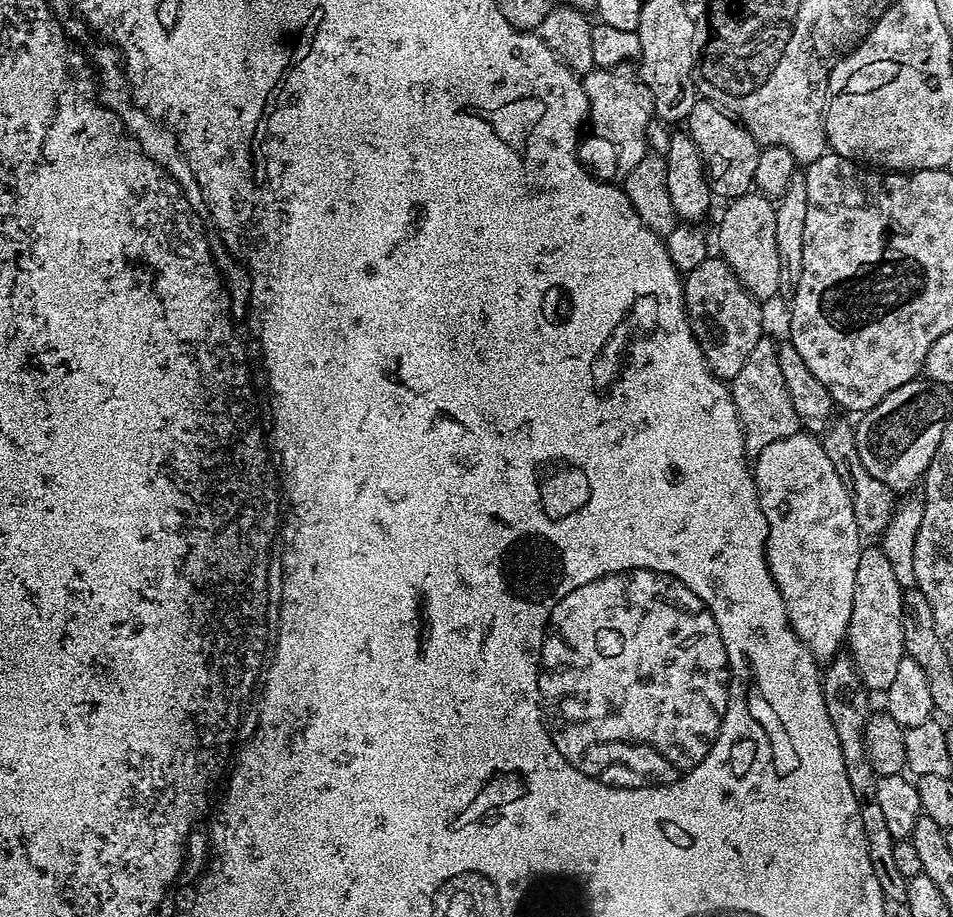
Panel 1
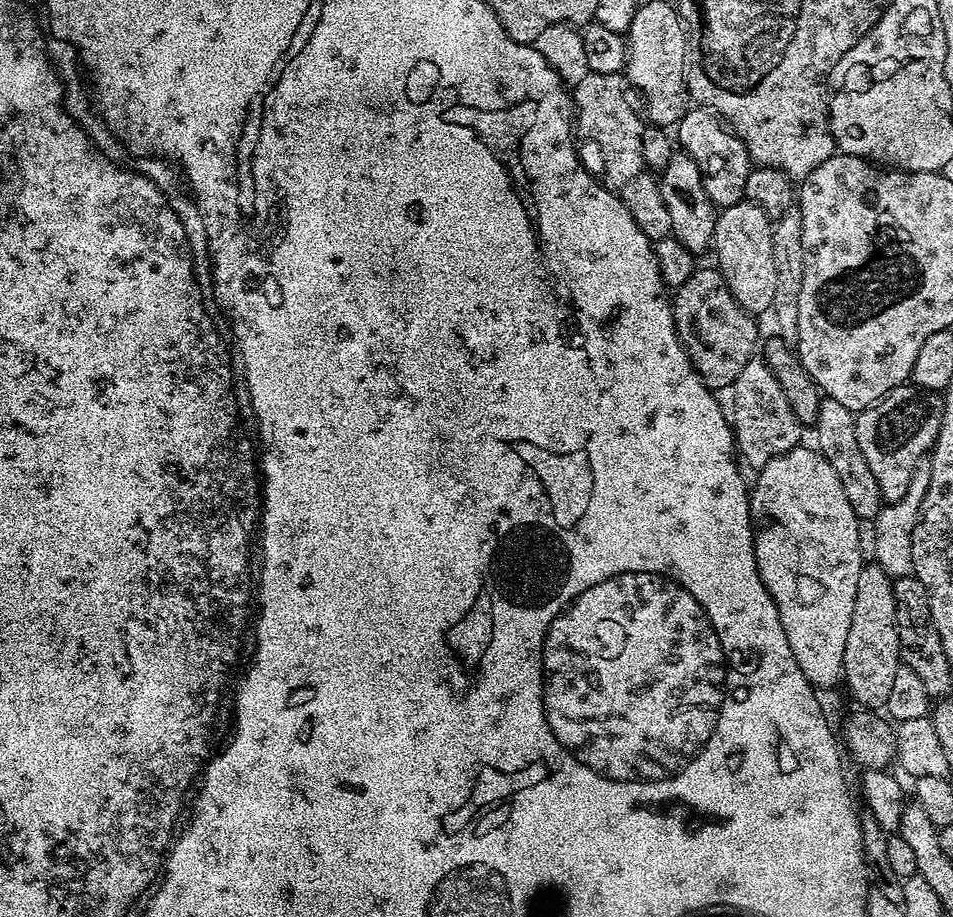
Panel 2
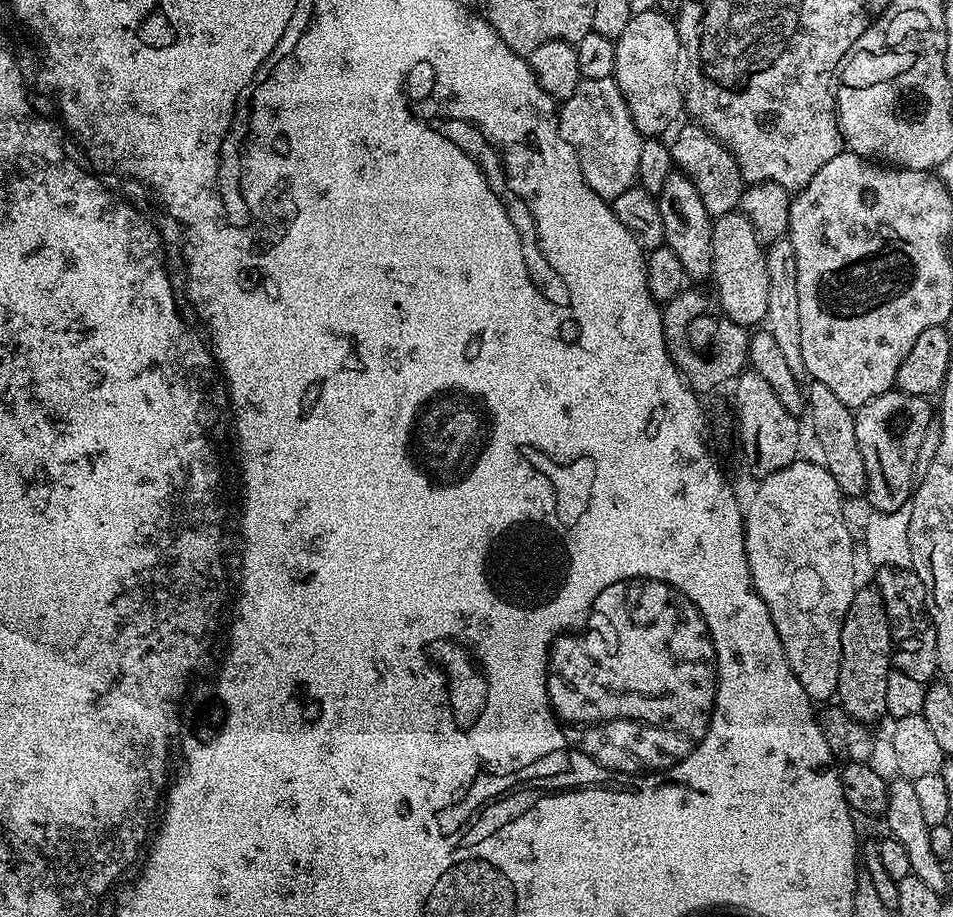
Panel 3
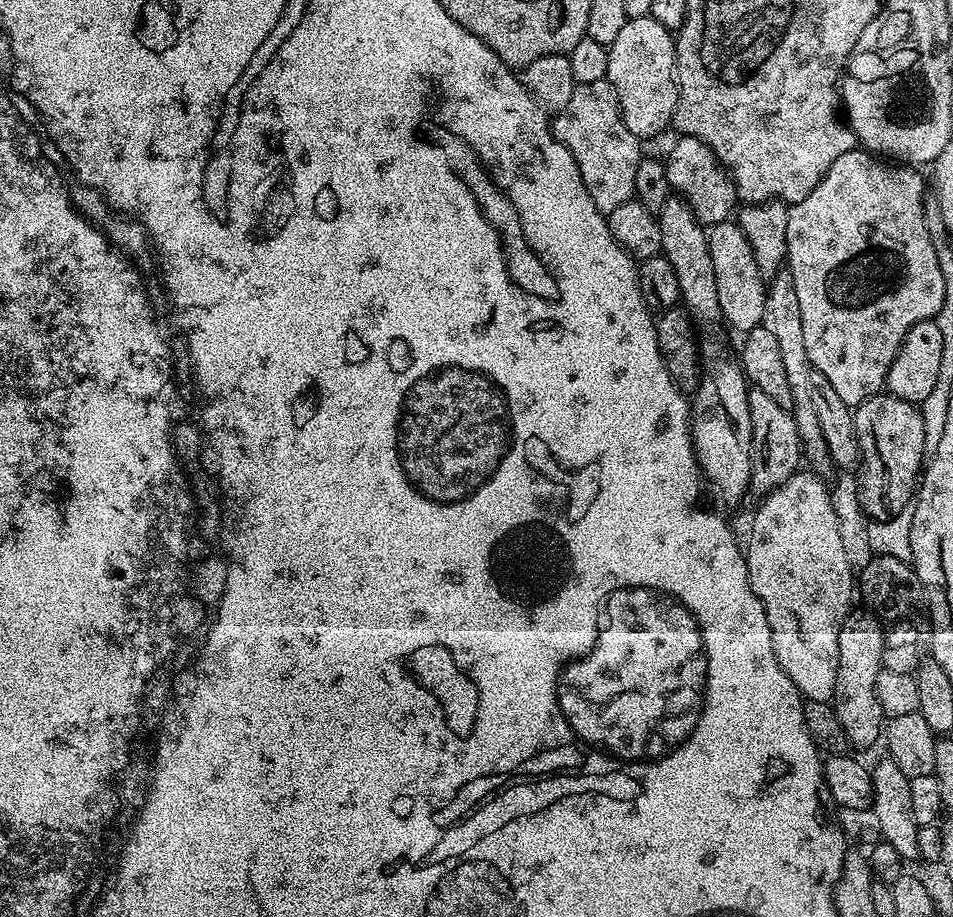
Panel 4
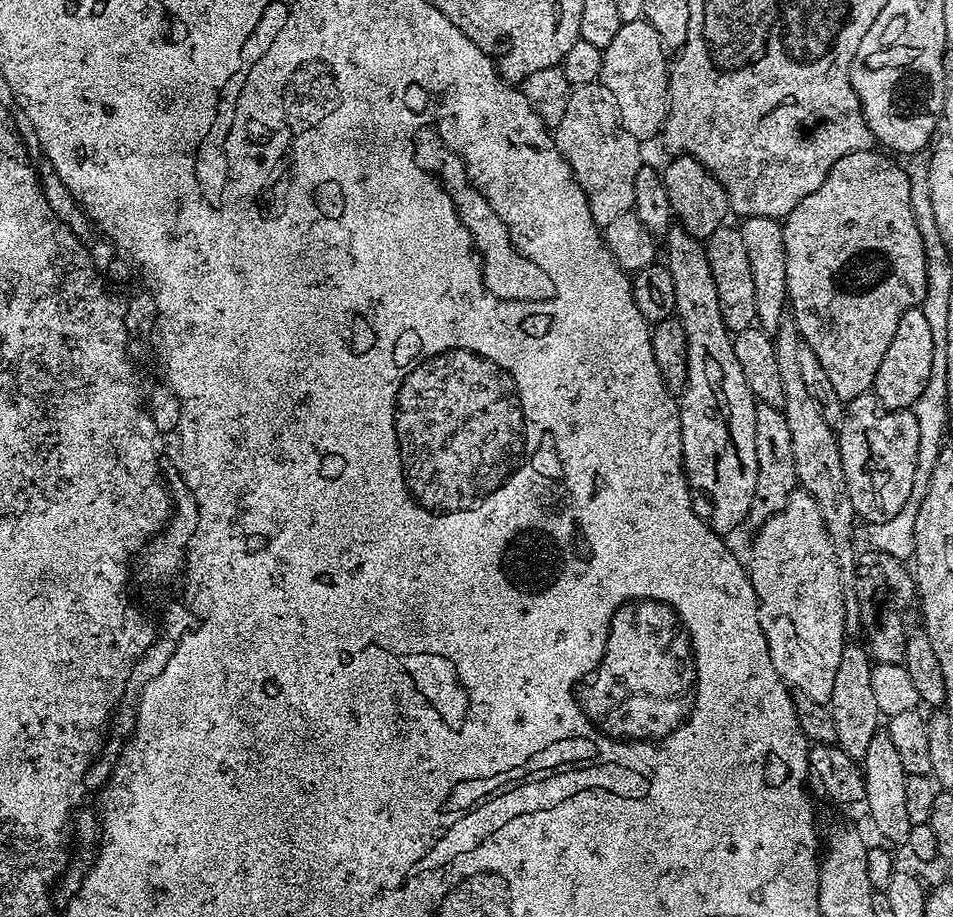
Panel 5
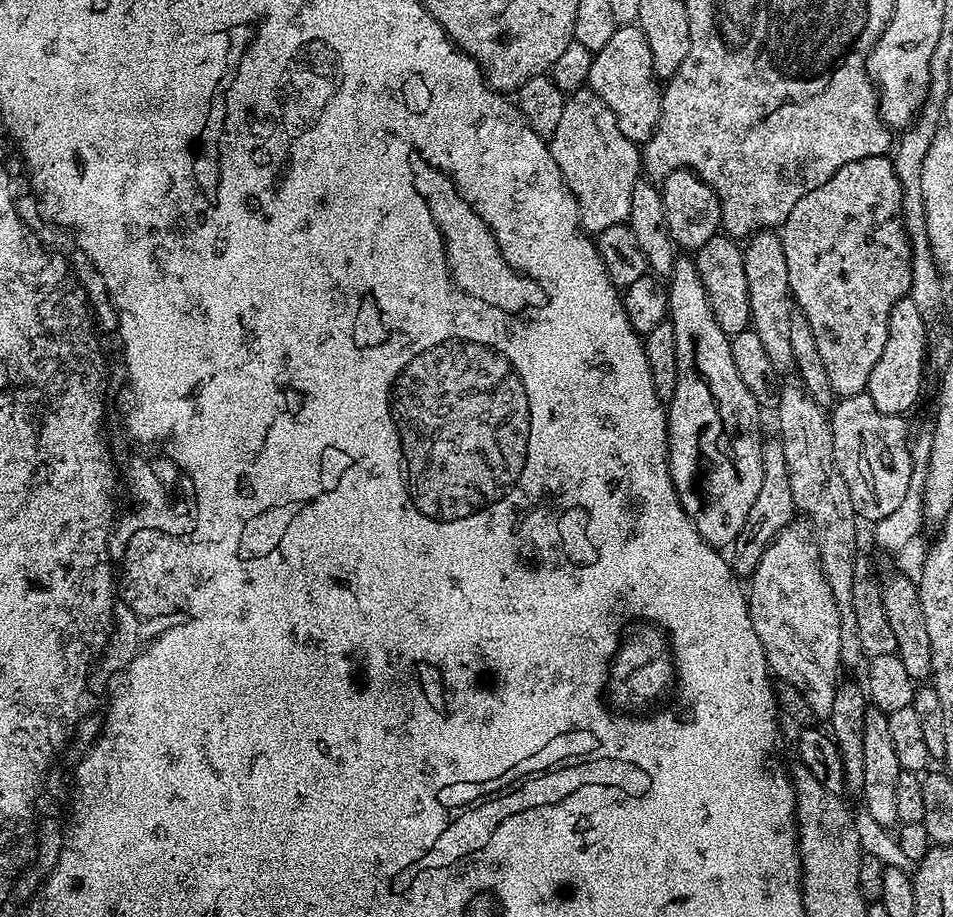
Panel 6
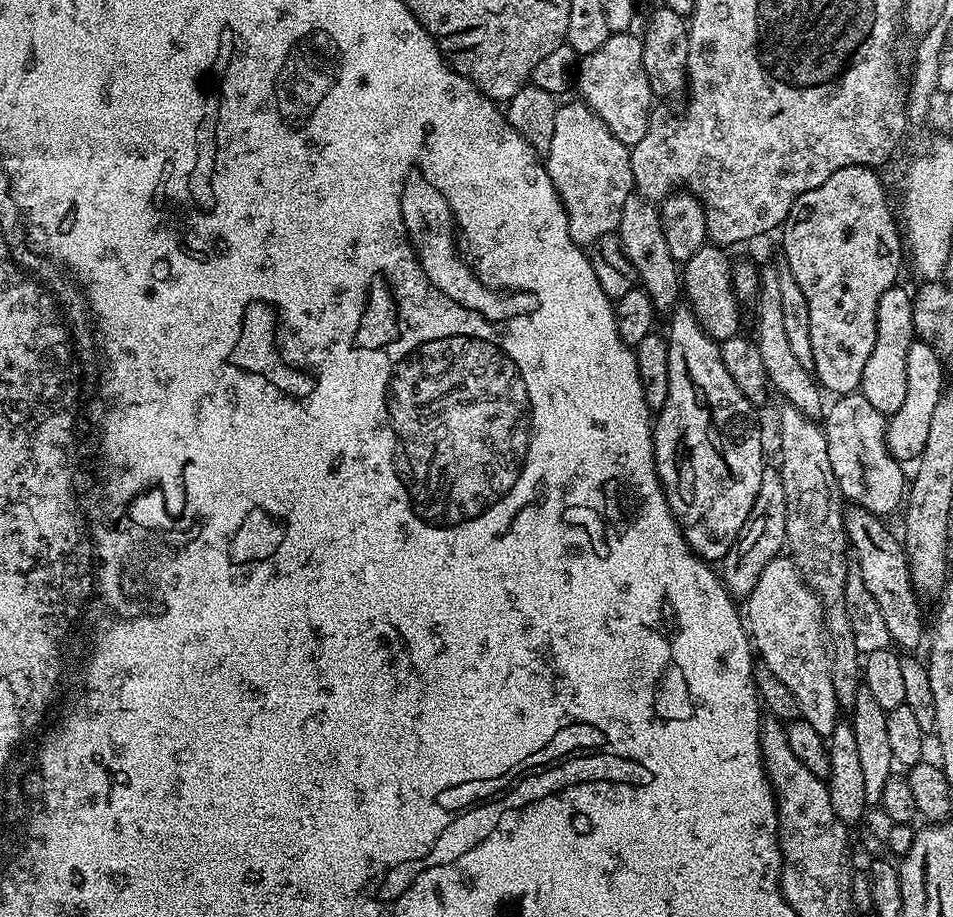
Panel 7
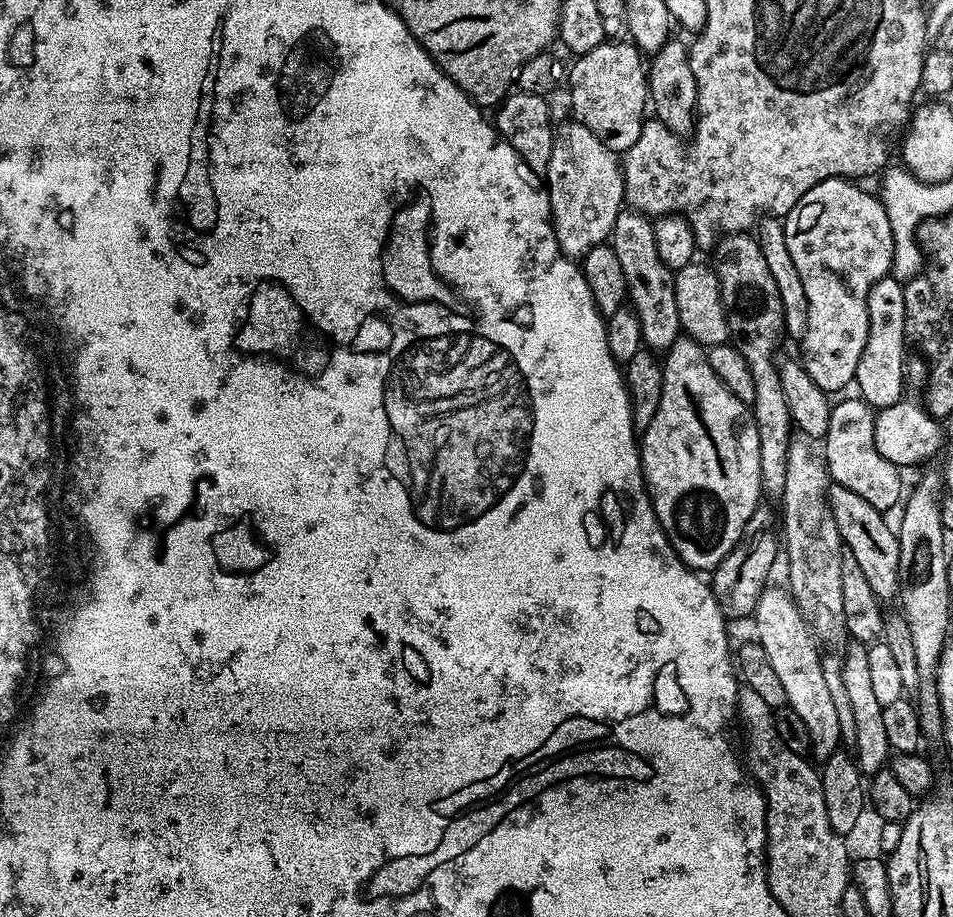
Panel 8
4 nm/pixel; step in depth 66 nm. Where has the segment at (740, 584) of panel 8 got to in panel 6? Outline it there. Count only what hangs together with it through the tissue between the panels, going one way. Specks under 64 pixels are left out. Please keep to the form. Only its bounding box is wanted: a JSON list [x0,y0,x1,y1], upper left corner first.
[730,439,797,577]

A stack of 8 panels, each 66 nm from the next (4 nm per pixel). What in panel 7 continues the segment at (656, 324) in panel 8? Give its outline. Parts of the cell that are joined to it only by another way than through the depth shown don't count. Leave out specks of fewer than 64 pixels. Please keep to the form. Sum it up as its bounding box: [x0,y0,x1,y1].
[618,194,682,310]

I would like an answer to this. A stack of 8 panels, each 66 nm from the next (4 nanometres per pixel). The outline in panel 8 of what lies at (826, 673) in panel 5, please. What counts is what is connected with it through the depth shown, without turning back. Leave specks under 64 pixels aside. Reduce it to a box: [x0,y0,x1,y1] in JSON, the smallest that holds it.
[754,586,841,762]

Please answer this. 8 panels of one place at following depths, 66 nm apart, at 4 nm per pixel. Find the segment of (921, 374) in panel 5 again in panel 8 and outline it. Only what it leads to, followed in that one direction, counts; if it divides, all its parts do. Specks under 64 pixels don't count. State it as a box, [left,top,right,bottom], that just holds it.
[854,276,906,410]

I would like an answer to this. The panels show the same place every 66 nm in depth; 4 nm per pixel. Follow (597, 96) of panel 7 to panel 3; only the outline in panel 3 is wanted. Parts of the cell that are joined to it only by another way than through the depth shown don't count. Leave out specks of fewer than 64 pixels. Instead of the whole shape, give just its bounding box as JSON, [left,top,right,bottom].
[612,10,685,138]

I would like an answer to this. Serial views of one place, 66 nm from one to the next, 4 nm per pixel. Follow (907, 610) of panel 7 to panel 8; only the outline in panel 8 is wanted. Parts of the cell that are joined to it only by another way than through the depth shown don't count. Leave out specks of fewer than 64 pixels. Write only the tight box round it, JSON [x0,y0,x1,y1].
[828,484,900,602]

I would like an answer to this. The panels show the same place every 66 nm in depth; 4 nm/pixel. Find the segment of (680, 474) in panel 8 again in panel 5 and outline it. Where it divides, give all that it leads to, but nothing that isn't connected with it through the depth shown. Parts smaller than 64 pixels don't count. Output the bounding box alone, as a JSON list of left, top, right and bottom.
[662,226,758,534]

